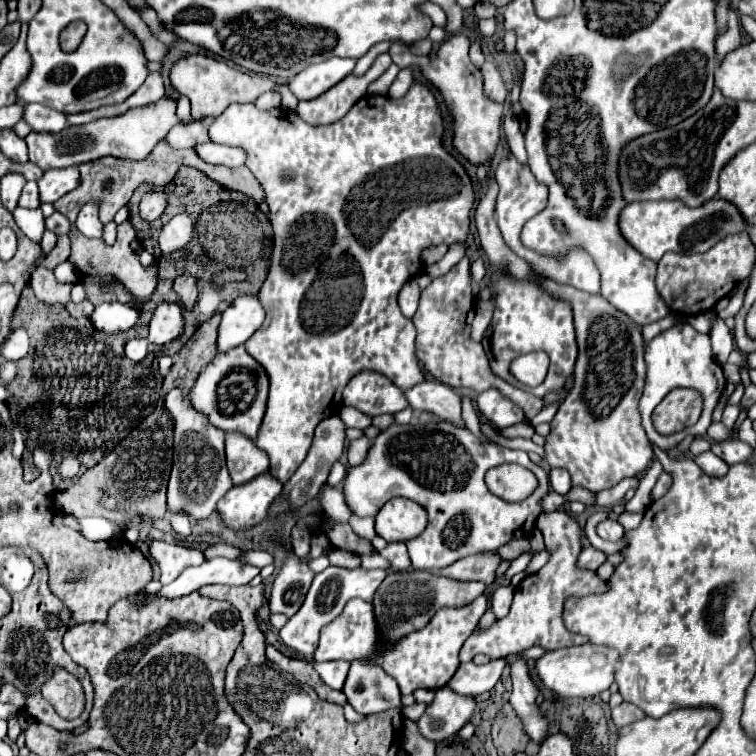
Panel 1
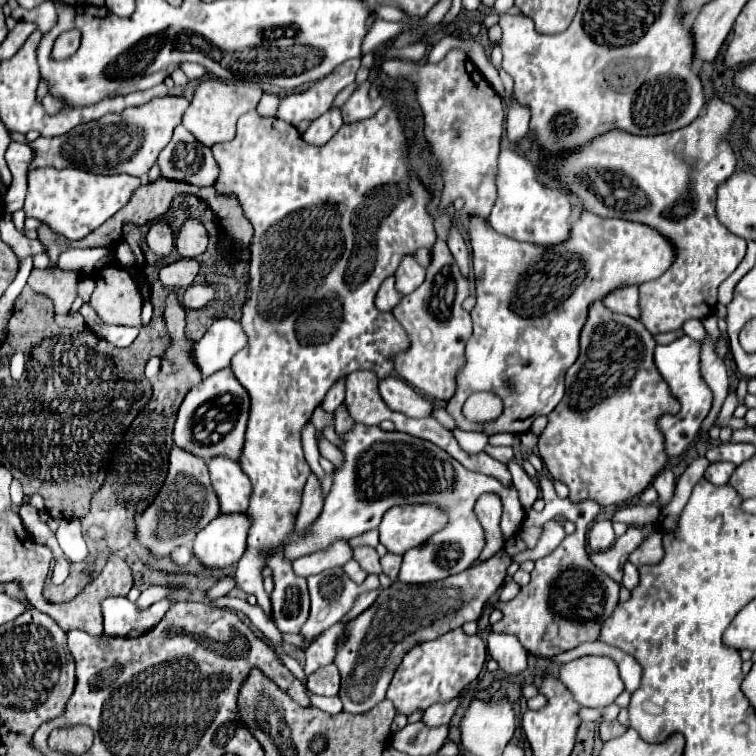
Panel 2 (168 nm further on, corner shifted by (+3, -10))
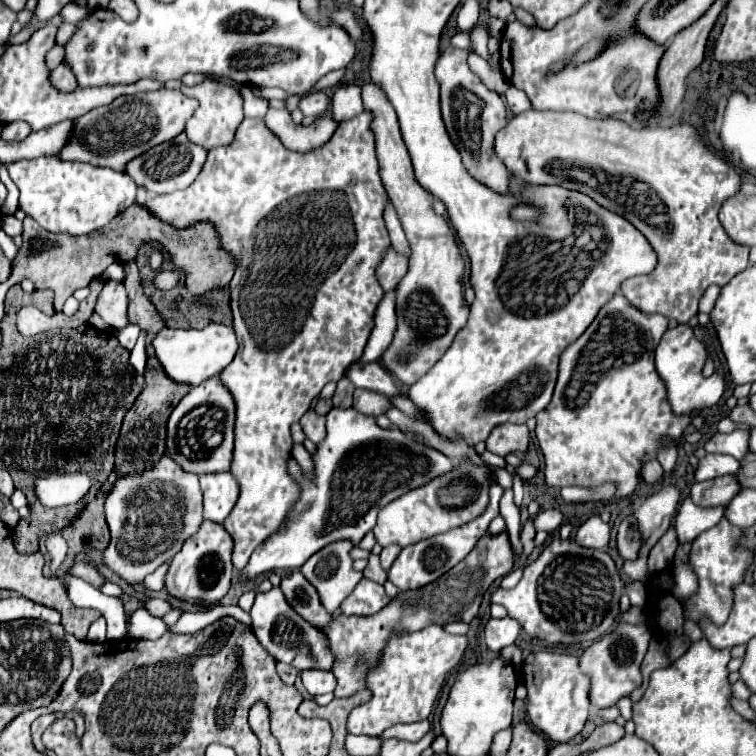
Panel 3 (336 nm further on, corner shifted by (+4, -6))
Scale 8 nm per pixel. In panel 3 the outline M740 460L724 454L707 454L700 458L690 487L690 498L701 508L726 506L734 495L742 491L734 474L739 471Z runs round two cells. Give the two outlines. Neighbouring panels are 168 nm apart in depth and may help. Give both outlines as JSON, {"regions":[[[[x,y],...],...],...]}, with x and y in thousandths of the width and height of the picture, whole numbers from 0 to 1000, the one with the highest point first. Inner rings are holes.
{"regions":[[[[935,601],[926,606],[922,622],[918,623],[918,638],[935,636],[958,628],[975,626],[979,619],[979,608],[958,601]]],[[[958,628],[929,638],[917,638],[913,644],[913,659],[927,672],[960,669],[971,655],[981,649],[975,634],[968,628]]]]}

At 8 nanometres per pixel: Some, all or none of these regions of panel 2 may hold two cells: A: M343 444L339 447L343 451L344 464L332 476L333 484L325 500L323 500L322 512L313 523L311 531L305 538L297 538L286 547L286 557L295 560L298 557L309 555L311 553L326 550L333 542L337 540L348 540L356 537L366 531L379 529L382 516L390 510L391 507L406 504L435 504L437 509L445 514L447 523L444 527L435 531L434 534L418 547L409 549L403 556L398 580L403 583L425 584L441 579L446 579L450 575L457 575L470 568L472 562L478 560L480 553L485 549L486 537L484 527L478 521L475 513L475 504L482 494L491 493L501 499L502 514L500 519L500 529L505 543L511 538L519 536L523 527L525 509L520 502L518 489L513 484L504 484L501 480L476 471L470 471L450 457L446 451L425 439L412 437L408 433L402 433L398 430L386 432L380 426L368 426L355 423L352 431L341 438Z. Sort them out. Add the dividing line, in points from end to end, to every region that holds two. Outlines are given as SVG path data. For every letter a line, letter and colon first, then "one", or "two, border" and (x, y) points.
A: one

